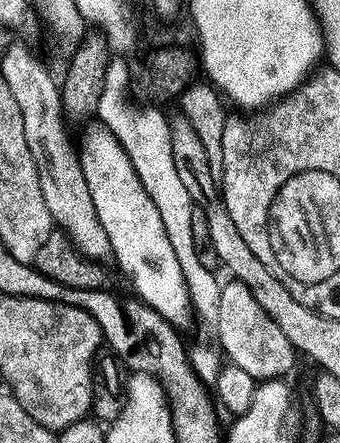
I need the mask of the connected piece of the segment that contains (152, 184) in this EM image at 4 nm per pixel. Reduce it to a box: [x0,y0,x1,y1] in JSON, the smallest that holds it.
[96,66,223,319]

